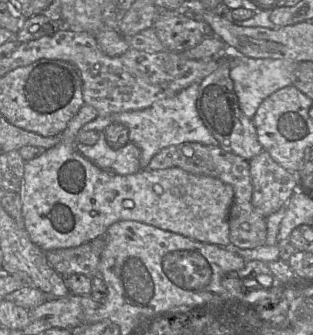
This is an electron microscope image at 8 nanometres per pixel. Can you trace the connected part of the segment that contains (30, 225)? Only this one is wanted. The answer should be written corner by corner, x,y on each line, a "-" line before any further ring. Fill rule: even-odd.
84,103
84,105
79,109
75,116
72,117
72,119
67,123
66,128
59,135
59,143
56,144
54,147
42,150
37,157
25,162
24,164
24,174
22,178
22,216
24,220
24,229
27,232
30,240
36,246
38,246
43,251
77,247
81,244
95,239
98,236
103,235
111,224
122,220
142,222
165,231
182,235
186,238
201,243
207,243
221,247
230,244
228,217
234,199
234,190
232,186
214,177
194,175
178,167
171,167
161,170
141,169
138,172
130,175
118,175
116,173
101,170
91,161
79,154
76,151
75,147
76,136
81,127
86,123
94,120
97,116
97,110
94,107

